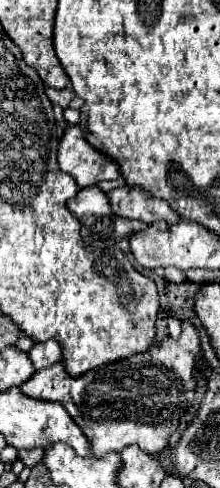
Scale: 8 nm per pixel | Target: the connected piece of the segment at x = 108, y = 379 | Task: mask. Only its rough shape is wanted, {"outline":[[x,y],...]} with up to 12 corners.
{"outline":[[199,331],[19,389],[59,401],[95,457],[169,445],[197,393]]}

